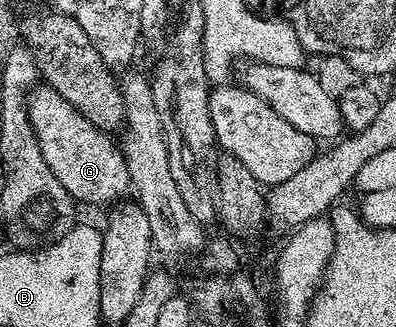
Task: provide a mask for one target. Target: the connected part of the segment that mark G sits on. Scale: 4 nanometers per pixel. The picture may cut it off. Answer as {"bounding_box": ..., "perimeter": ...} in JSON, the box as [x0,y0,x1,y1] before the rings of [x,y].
{"bounding_box":[25,86,131,206],"perimeter":[[[36,86],[26,93],[25,103],[27,105],[27,117],[33,126],[33,134],[37,138],[37,146],[41,146],[41,158],[45,158],[45,166],[49,166],[49,170],[53,170],[53,178],[57,178],[57,182],[61,182],[61,186],[65,186],[65,190],[71,199],[83,204],[107,204],[111,206],[116,203],[117,198],[123,198],[128,195],[131,188],[131,179],[129,178],[129,170],[125,166],[125,158],[123,157],[123,149],[118,143],[115,144],[108,133],[103,132],[100,128],[95,128],[87,118],[85,118],[77,110],[73,110],[73,106],[69,106],[69,102],[65,102],[65,98],[61,98],[61,94],[57,94],[57,90],[46,86]]]}

